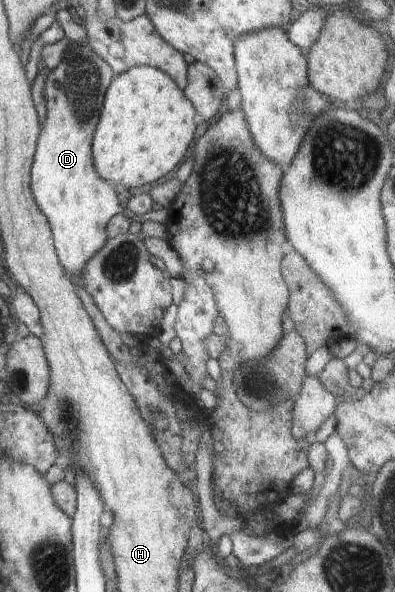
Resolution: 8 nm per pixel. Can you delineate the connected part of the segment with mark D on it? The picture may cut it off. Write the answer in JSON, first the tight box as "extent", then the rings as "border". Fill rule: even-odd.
{"extent":[29,42,123,280],"border":[[[71,42],[59,66],[47,75],[47,114],[37,141],[29,186],[38,209],[51,229],[59,264],[79,280],[84,266],[106,244],[107,225],[112,216],[123,213],[118,189],[96,174],[91,154],[93,135],[110,82],[110,66],[90,48],[88,42]]]}

